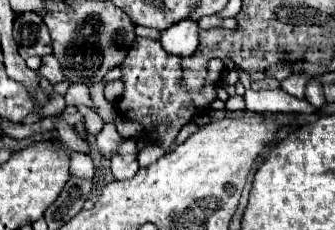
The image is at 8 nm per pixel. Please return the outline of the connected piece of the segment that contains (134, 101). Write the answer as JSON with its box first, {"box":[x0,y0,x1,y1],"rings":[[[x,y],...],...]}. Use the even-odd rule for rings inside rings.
{"box":[118,37,224,149],"rings":[[[138,37],[124,63],[122,63],[122,83],[124,83],[124,93],[118,101],[118,111],[126,119],[138,121],[152,137],[158,137],[158,145],[168,149],[178,131],[196,115],[202,113],[210,101],[216,99],[216,85],[220,81],[224,63],[220,59],[210,59],[208,61],[208,73],[206,73],[206,87],[200,91],[186,91],[182,87],[182,67],[180,67],[180,57],[170,55],[162,49],[162,45],[154,39]]]}

